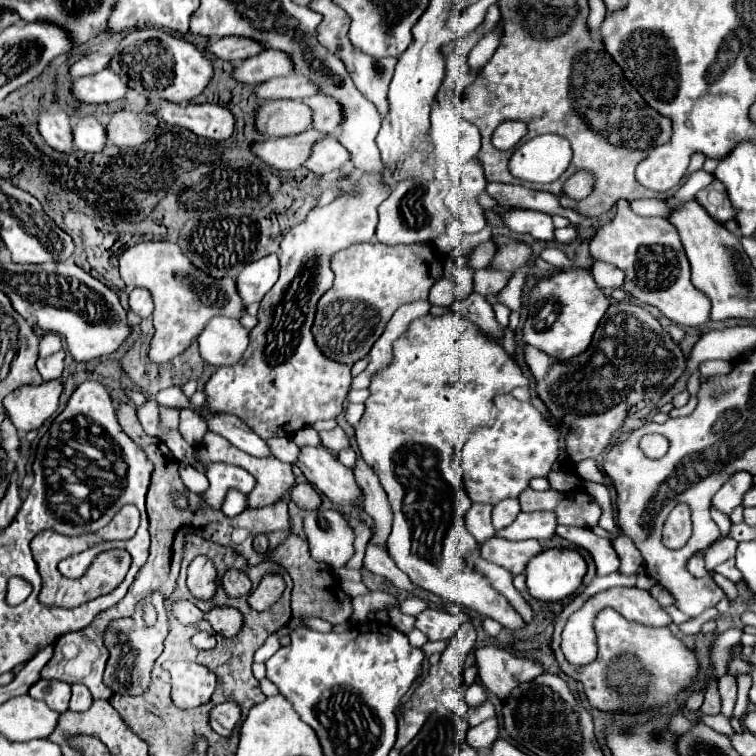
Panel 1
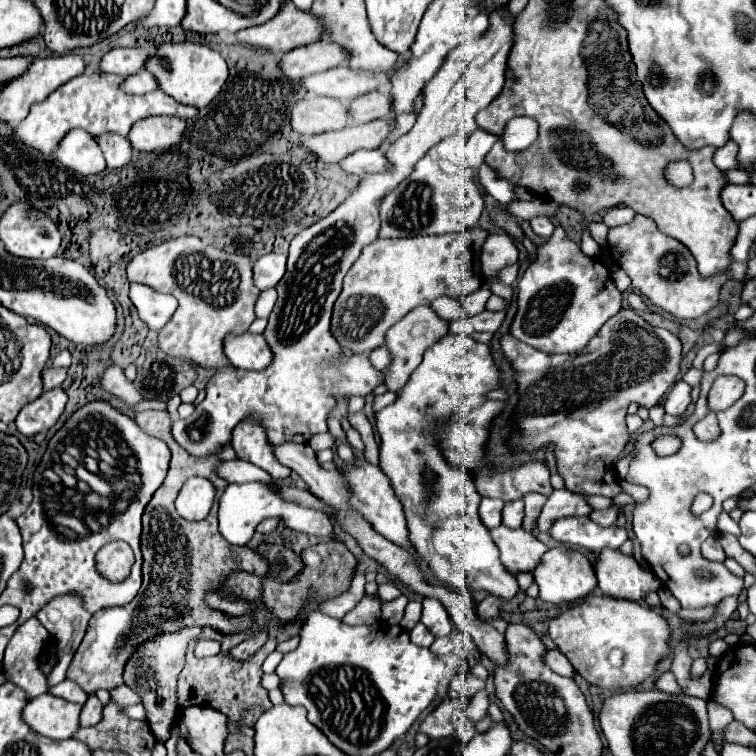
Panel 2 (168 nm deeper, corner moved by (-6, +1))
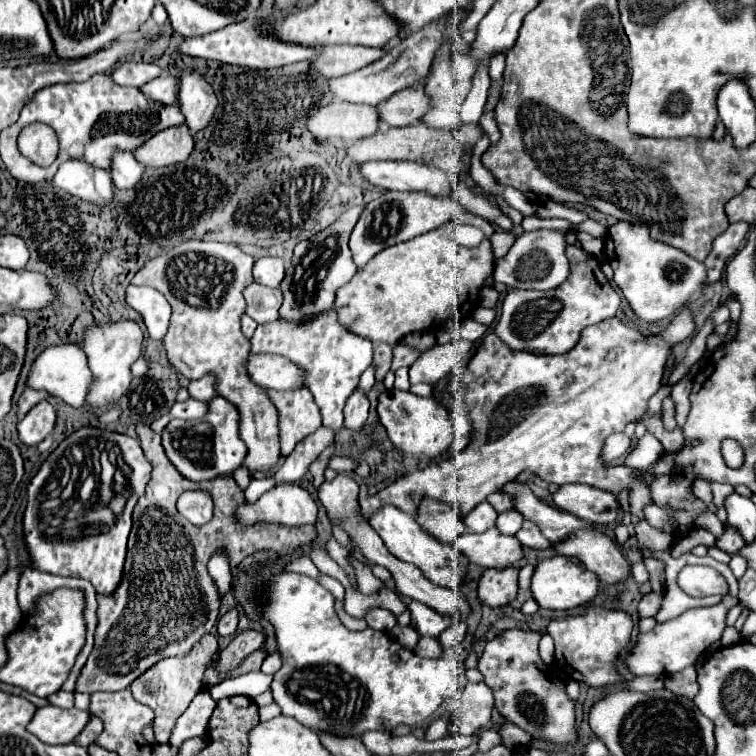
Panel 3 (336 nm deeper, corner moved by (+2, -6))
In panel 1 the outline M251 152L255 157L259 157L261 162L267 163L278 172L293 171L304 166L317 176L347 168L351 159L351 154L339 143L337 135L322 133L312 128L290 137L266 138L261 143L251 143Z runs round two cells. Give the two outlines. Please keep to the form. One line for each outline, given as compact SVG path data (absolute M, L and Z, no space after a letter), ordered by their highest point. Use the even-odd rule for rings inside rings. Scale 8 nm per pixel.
M309 128L298 135L266 138L261 143L251 143L251 152L273 170L293 171L304 166L316 143L328 136L330 133Z
M330 135L316 143L304 167L321 176L349 167L350 159L351 154L339 143L337 135Z

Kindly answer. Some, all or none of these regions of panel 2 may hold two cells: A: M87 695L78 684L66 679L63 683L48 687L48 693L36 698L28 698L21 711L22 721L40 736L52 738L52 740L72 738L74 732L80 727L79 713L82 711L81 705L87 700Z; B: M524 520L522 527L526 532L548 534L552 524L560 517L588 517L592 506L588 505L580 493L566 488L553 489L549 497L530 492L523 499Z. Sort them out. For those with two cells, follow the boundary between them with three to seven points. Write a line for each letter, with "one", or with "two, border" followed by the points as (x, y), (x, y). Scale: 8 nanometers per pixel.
A: two, border (48, 693), (50, 692), (53, 695), (80, 705)
B: two, border (547, 497), (535, 521), (533, 531)

